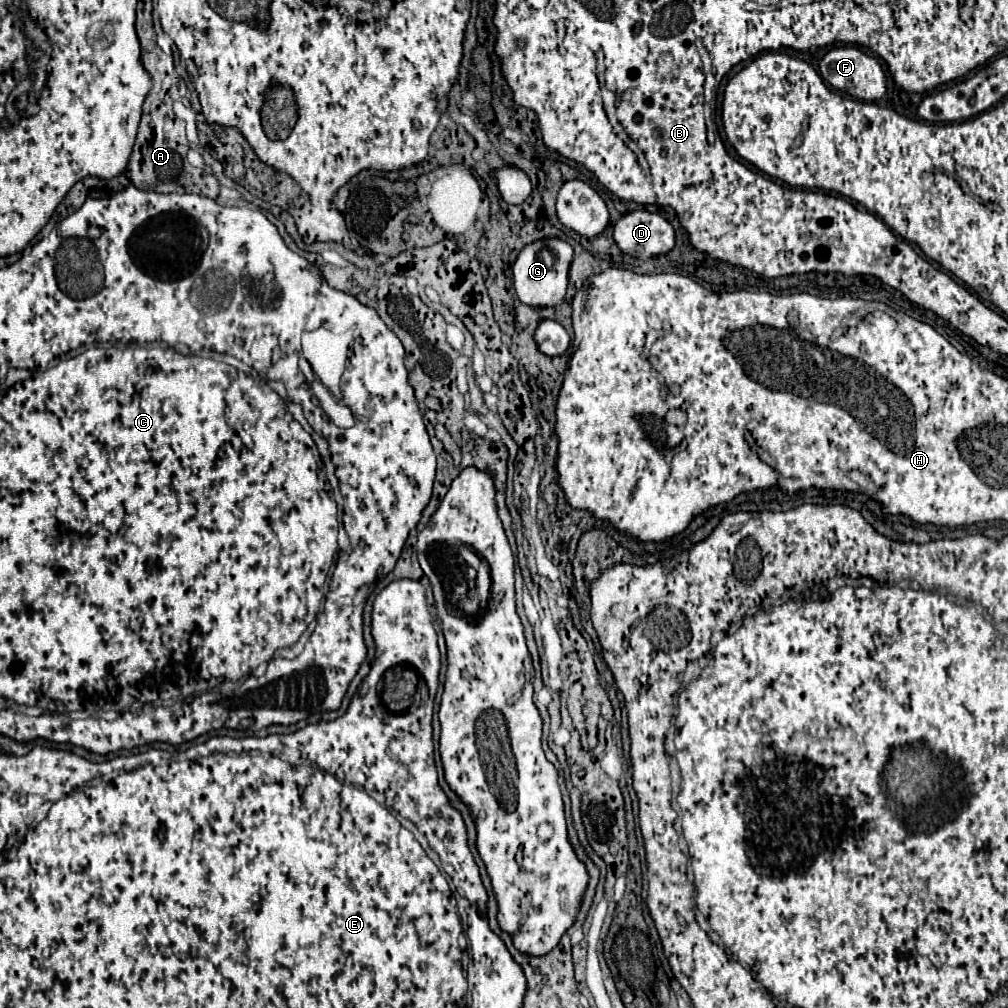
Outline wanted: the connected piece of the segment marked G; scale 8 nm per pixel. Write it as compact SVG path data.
M539 239L525 245L513 263L513 281L519 301L531 307L555 307L567 291L567 273L573 259L573 247L561 239Z

